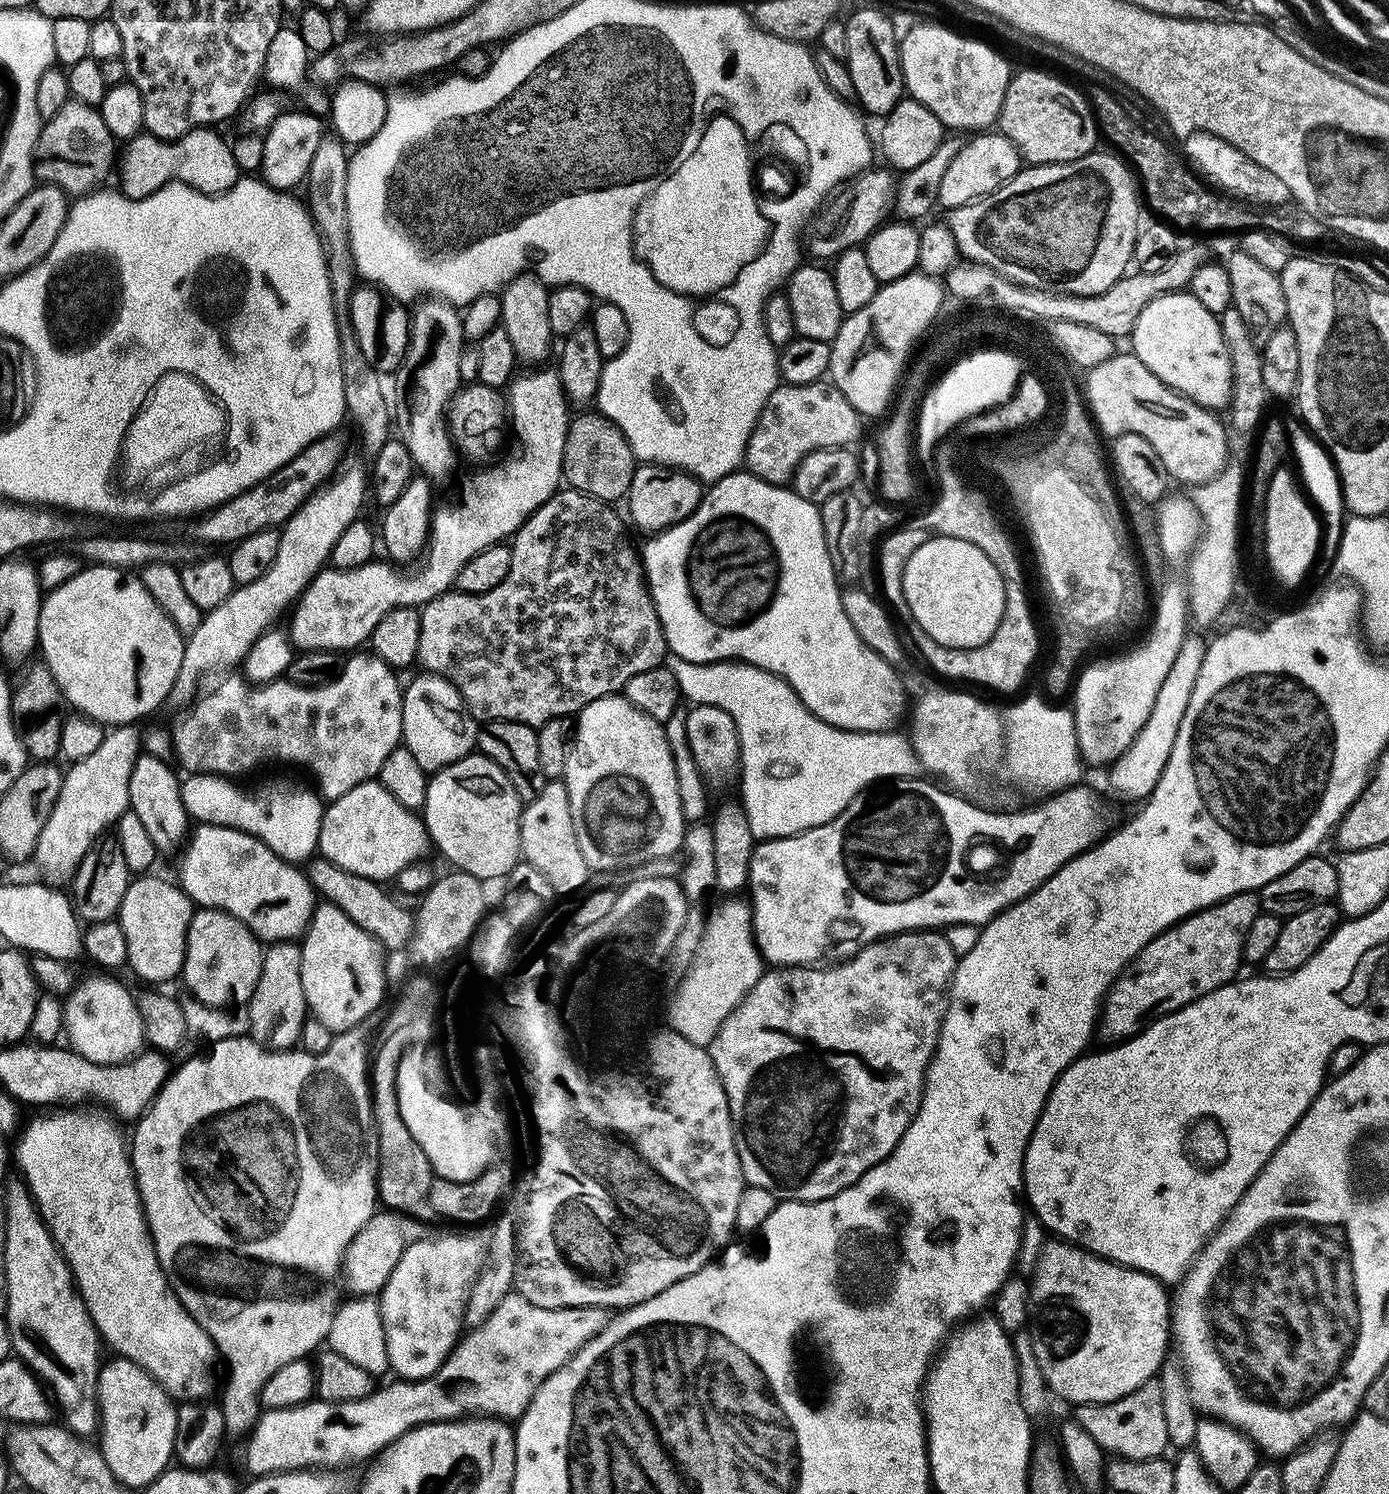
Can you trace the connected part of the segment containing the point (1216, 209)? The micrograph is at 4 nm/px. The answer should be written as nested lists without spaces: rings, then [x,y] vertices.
[[[1096,88],[1092,96],[1090,92],[1090,107],[1098,121],[1103,139],[1105,136],[1113,144],[1111,147],[1122,154],[1123,159],[1134,169],[1143,199],[1147,207],[1149,204],[1153,208],[1149,209],[1159,219],[1171,224],[1177,230],[1189,228],[1192,232],[1228,232],[1231,228],[1247,222],[1246,209],[1239,208],[1240,204],[1234,202],[1231,195],[1221,194],[1215,187],[1205,183],[1185,163],[1179,151],[1171,152],[1154,133],[1147,132],[1140,124],[1135,124],[1124,113],[1123,106],[1106,89]]]

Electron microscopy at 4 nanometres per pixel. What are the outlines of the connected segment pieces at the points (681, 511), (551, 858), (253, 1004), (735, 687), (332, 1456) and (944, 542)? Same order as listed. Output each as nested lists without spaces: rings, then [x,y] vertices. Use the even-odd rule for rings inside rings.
[[[641,463],[634,474],[634,482],[626,497],[628,512],[632,520],[644,534],[663,532],[665,528],[673,528],[678,522],[690,518],[694,510],[698,510],[700,500],[704,497],[705,485],[678,468],[667,468],[665,464]]]
[[[563,779],[545,783],[538,798],[527,801],[520,809],[520,855],[523,863],[529,864],[546,878],[557,897],[576,892],[588,880],[590,869],[578,850],[574,838],[574,822],[570,818],[570,798]]]
[[[278,940],[263,949],[262,966],[258,974],[258,986],[247,1002],[249,1033],[266,1048],[292,1050],[301,1043],[303,1026],[310,1013],[306,994],[302,994],[302,970],[300,969],[299,943]]]
[[[673,659],[670,667],[676,675],[676,681],[680,686],[681,697],[692,704],[705,704],[706,706],[718,706],[734,718],[734,726],[738,730],[740,739],[740,774],[738,777],[738,789],[740,788],[740,800],[745,816],[749,822],[749,828],[757,841],[780,840],[784,836],[796,836],[799,832],[805,832],[811,828],[822,826],[837,816],[846,805],[852,801],[860,792],[863,792],[875,785],[877,782],[891,782],[901,778],[912,778],[921,771],[919,760],[916,759],[916,752],[912,749],[912,741],[907,735],[904,736],[900,730],[889,730],[887,732],[851,732],[845,728],[835,728],[822,718],[818,718],[806,705],[794,694],[794,690],[783,680],[774,674],[770,674],[761,668],[755,668],[753,664],[743,662],[721,662],[719,664],[695,664],[685,660]]]
[[[509,1294],[491,1316],[480,1327],[469,1331],[453,1348],[452,1353],[444,1360],[444,1364],[432,1376],[428,1376],[425,1380],[402,1380],[393,1379],[393,1384],[377,1387],[376,1391],[371,1392],[366,1398],[358,1398],[354,1402],[330,1402],[313,1398],[306,1404],[299,1404],[293,1408],[269,1408],[261,1411],[256,1417],[250,1431],[247,1433],[248,1441],[244,1444],[244,1464],[252,1471],[253,1477],[271,1476],[273,1472],[298,1472],[301,1470],[340,1470],[343,1464],[356,1464],[359,1460],[368,1462],[377,1454],[384,1451],[388,1444],[393,1442],[402,1434],[406,1434],[410,1429],[417,1428],[423,1424],[436,1424],[440,1420],[454,1420],[470,1416],[479,1416],[481,1414],[499,1418],[505,1422],[515,1421],[524,1415],[524,1412],[530,1406],[530,1402],[536,1397],[536,1391],[550,1378],[558,1369],[563,1367],[572,1359],[584,1344],[593,1340],[593,1338],[604,1328],[607,1327],[610,1319],[610,1312],[607,1308],[547,1308],[546,1306],[534,1306],[534,1302],[530,1302],[525,1296],[519,1294]]]
[[[933,535],[910,554],[902,590],[918,626],[947,648],[977,648],[985,644],[998,630],[1006,606],[1004,579],[998,566],[978,546],[949,536]]]

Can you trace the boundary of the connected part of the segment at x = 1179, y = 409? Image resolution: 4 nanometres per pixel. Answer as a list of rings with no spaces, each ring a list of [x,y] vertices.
[[[1114,354],[1106,358],[1106,362],[1087,369],[1088,381],[1082,392],[1095,427],[1099,431],[1101,428],[1108,438],[1122,434],[1146,438],[1146,442],[1154,446],[1154,454],[1162,458],[1162,466],[1166,466],[1173,481],[1195,486],[1215,478],[1230,463],[1226,424],[1224,429],[1215,411],[1198,406],[1150,374],[1135,354],[1120,355]]]

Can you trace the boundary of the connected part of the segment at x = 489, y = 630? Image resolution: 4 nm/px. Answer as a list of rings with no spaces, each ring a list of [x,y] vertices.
[[[561,487],[545,504],[538,506],[525,518],[524,525],[511,537],[510,574],[494,586],[494,590],[486,590],[486,594],[466,594],[449,590],[436,596],[429,604],[419,609],[420,633],[418,634],[418,654],[416,659],[425,673],[446,678],[460,691],[461,698],[468,712],[477,722],[505,720],[506,722],[522,722],[526,726],[539,730],[555,716],[575,717],[590,702],[603,696],[619,693],[634,678],[634,674],[642,674],[642,670],[654,670],[665,663],[664,656],[668,652],[668,643],[648,591],[648,581],[644,575],[641,553],[628,541],[624,533],[624,524],[615,512],[611,503],[599,500],[580,492],[577,488]]]

